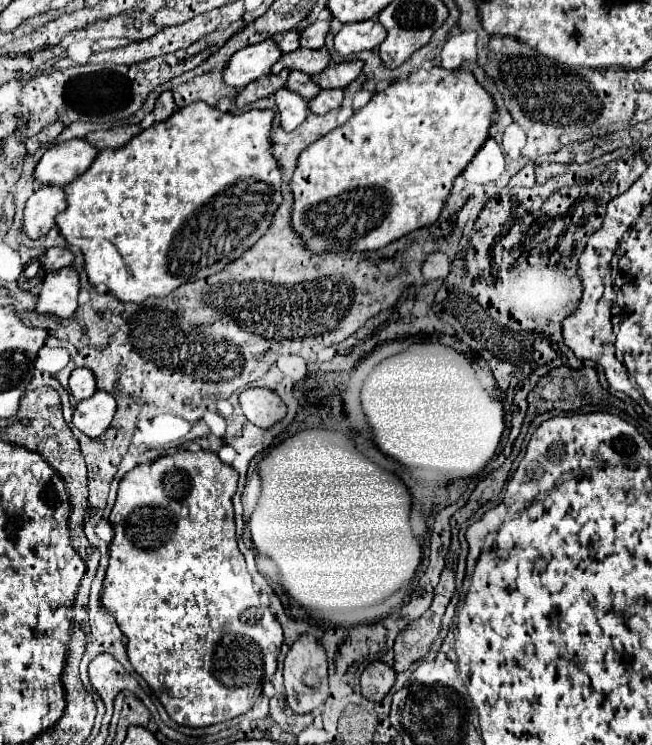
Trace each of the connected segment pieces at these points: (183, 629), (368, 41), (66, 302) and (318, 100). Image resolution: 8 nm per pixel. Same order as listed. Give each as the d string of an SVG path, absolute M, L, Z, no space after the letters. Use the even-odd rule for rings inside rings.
M179 451L173 455L165 455L155 459L153 463L143 463L131 469L119 483L117 491L117 503L111 511L111 525L115 531L115 537L109 547L109 567L101 589L101 605L115 617L119 629L127 637L127 655L133 665L133 669L147 681L147 685L153 689L157 699L167 709L169 717L177 725L187 727L209 727L215 723L223 723L229 719L235 719L243 713L247 713L255 701L263 693L263 685L271 681L275 669L277 669L277 655L283 645L283 629L279 621L273 617L269 607L261 601L259 593L253 587L253 579L245 567L245 559L241 551L237 549L235 539L235 521L233 521L233 495L237 491L237 479L239 473L219 461L219 457L211 451Z
M377 19L361 21L357 25L343 25L335 35L335 49L349 57L353 53L361 53L365 49L375 49L385 39L385 27Z
M63 267L47 273L37 295L37 313L53 313L71 317L79 303L79 273L73 267Z
M325 89L313 101L309 101L309 109L311 113L325 115L327 111L341 107L341 101L343 101L343 89Z

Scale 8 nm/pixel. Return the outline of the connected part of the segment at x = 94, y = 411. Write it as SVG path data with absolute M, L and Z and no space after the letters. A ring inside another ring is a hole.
M95 391L93 397L79 401L73 413L73 425L89 437L99 437L109 427L117 403L111 393Z

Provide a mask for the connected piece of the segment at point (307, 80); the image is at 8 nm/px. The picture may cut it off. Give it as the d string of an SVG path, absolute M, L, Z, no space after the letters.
M291 71L289 75L289 87L297 93L301 93L305 99L313 99L319 89L317 89L317 83L311 81L311 77L307 73L301 73L301 71Z

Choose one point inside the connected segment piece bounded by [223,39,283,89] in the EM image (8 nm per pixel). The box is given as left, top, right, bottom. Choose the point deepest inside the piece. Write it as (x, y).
(248, 64)

